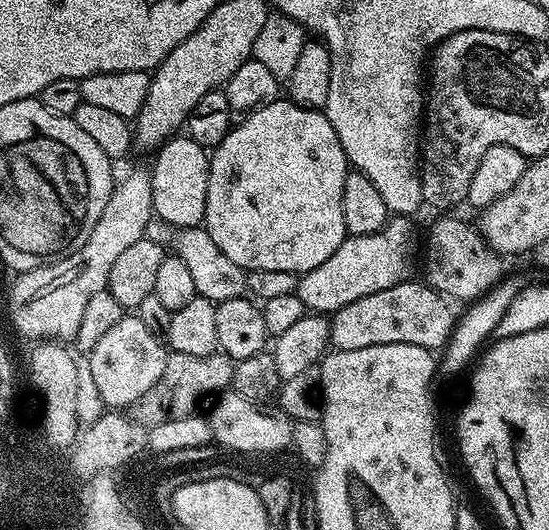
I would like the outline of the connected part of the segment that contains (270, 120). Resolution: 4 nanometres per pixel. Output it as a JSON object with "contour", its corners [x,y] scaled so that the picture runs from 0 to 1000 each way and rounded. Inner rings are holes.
{"contour":[[[526,189],[497,192],[466,211],[446,217],[432,234],[421,236],[415,257],[408,257],[408,264],[401,264],[401,272],[388,277],[379,325],[379,377],[375,379],[372,432],[379,438],[379,445],[386,445],[393,468],[401,468],[401,475],[408,475],[408,483],[415,483],[423,498],[441,504],[443,511],[466,506],[503,506],[503,513],[554,519],[605,483],[634,447],[623,391],[627,340],[632,326],[634,308],[627,279],[619,272],[619,257],[612,257],[612,242],[605,242],[605,234],[587,208],[559,208],[556,200],[543,200]]]}

